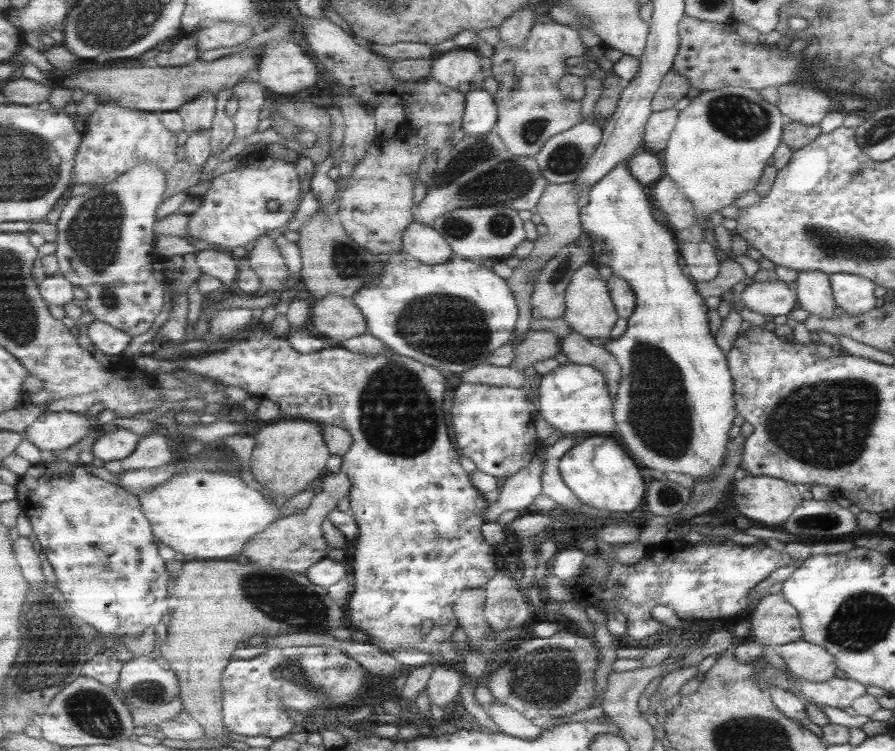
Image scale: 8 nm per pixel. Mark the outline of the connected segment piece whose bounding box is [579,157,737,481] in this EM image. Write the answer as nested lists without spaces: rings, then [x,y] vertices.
[[[630,159],[620,161],[592,187],[590,202],[579,212],[581,229],[592,240],[592,262],[598,267],[610,266],[612,275],[627,280],[636,297],[634,312],[627,318],[626,331],[603,344],[621,366],[621,380],[612,405],[615,432],[627,444],[632,458],[646,468],[685,474],[695,481],[712,478],[723,467],[727,444],[731,441],[728,432],[737,414],[732,375],[727,356],[710,330],[704,298],[678,265],[681,256],[675,233],[654,219],[651,208],[654,204],[646,187],[629,171]]]

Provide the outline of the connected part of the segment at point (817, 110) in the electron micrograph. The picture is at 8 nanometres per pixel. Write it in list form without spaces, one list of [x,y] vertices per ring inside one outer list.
[[[780,86],[778,109],[781,115],[787,116],[792,123],[800,125],[818,125],[824,116],[831,112],[828,94],[818,88],[802,88],[802,86]]]

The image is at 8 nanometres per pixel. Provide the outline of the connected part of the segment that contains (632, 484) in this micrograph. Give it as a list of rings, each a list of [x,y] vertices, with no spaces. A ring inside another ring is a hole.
[[[592,435],[577,442],[559,459],[559,471],[568,488],[584,504],[602,512],[630,512],[645,498],[644,477],[636,462],[614,438]]]

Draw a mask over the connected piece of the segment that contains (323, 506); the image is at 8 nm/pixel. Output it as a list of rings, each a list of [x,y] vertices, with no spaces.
[[[344,472],[327,473],[323,484],[325,484],[323,491],[315,495],[307,510],[281,518],[280,522],[276,522],[268,530],[260,532],[252,542],[248,542],[248,550],[244,554],[252,560],[252,564],[266,570],[272,568],[307,574],[310,568],[328,556],[329,544],[323,530],[324,524],[329,514],[341,504],[341,500],[351,494],[353,480]]]

